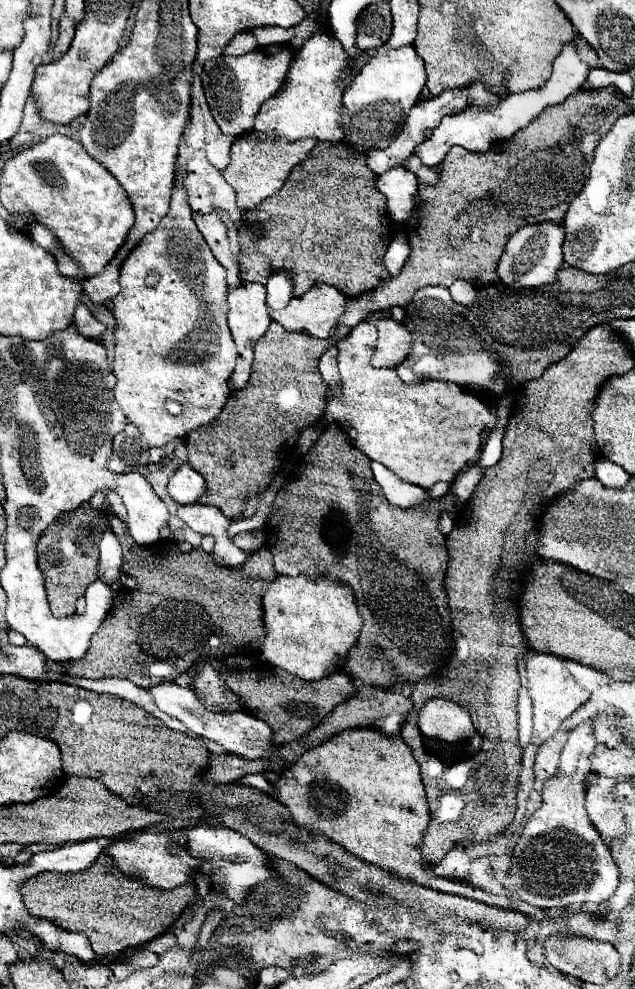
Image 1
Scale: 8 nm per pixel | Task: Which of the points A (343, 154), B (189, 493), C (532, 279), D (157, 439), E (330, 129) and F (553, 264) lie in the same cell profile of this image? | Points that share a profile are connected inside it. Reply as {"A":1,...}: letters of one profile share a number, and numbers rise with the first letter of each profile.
{"A":1,"B":2,"C":3,"D":4,"E":5,"F":3}

